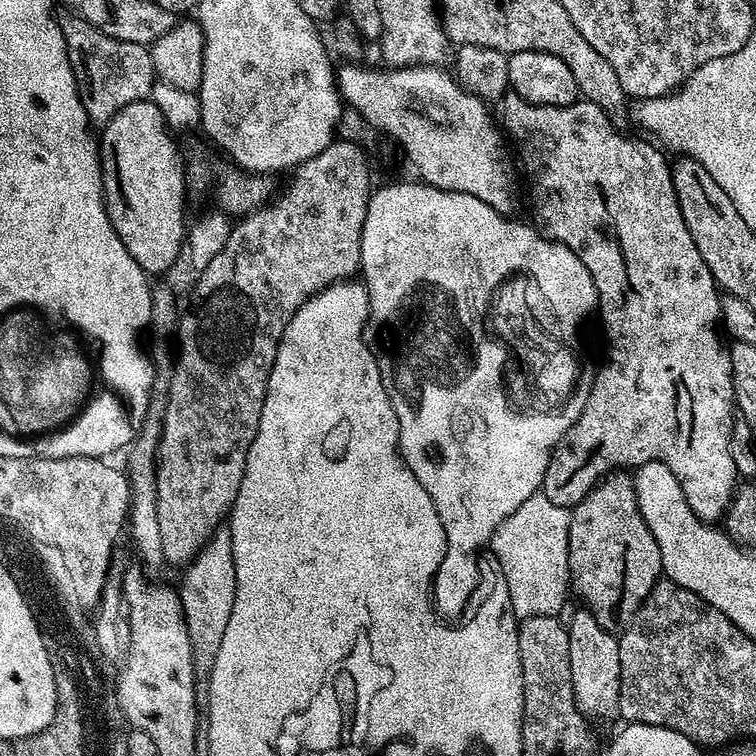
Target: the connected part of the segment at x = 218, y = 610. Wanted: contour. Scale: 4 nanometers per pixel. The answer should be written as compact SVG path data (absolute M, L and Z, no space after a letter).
M227 530L217 531L210 537L191 564L183 569L184 577L178 583L180 601L186 618L186 626L192 643L192 657L196 663L197 677L207 677L214 666L222 634L226 634L226 622L230 622L230 610L234 610L236 575L234 574L234 550Z

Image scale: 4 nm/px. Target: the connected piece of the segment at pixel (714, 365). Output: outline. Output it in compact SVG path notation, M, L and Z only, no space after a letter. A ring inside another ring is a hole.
M509 91L509 92L508 92L508 93L507 93L507 94L505 94L505 95L503 95L503 96L501 96L501 97L500 97L500 99L499 99L499 100L497 100L497 101L495 101L495 104L494 104L494 112L495 112L495 115L496 115L496 116L497 116L497 117L498 117L498 120L499 120L499 123L500 123L500 124L501 124L501 125L502 125L502 128L503 128L503 131L504 131L504 132L505 132L505 133L506 133L506 136L507 136L507 139L508 139L508 140L509 140L509 141L511 141L511 140L510 140L510 139L512 139L512 140L513 140L513 142L514 142L514 143L516 143L516 152L517 152L517 153L516 153L516 152L515 152L515 155L516 155L516 156L517 156L517 157L518 157L518 164L519 164L519 167L520 167L520 168L521 168L521 169L522 169L522 172L523 172L523 168L522 168L522 167L524 167L524 172L525 172L525 174L526 174L526 175L528 175L528 180L529 180L529 182L530 182L530 183L532 183L532 216L533 216L533 218L532 218L532 217L531 217L531 219L532 219L532 220L533 220L533 221L534 221L534 227L535 227L535 229L536 229L536 231L537 231L537 232L539 232L539 233L540 233L540 235L542 235L542 236L545 236L545 238L547 238L547 239L548 239L548 240L557 240L557 242L558 242L558 243L559 243L559 244L565 244L565 246L567 246L567 247L568 247L568 248L569 248L569 249L570 249L570 250L574 250L574 254L578 254L578 258L582 258L582 262L583 262L583 263L584 263L584 265L585 265L585 266L586 266L586 270L590 270L590 278L594 278L594 286L595 286L595 287L596 287L596 298L597 298L597 301L598 301L598 317L599 317L599 316L600 316L600 320L601 320L601 322L602 322L602 323L604 323L604 340L605 340L605 342L606 342L606 343L608 343L608 361L606 361L606 362L605 362L605 364L604 364L604 365L602 365L602 366L601 366L601 365L599 365L599 367L597 367L597 368L596 368L596 377L594 377L594 378L593 378L593 379L592 379L592 389L591 389L591 390L590 390L590 398L589 398L589 399L588 399L588 401L587 401L587 402L586 402L586 406L585 406L585 407L584 407L584 409L583 409L583 410L582 410L582 414L581 414L581 415L580 415L580 416L579 416L579 417L578 417L578 418L577 418L577 420L576 420L576 421L575 421L575 422L574 422L574 426L570 426L570 430L566 430L566 434L562 434L562 438L561 438L561 439L560 439L560 441L558 441L558 443L556 443L556 448L555 448L555 449L554 449L554 450L553 450L553 452L552 452L552 457L551 457L551 458L550 458L550 466L546 466L546 478L545 478L545 479L544 479L544 487L543 487L543 489L542 489L542 494L543 494L543 496L545 496L545 497L546 497L546 498L550 498L550 502L554 502L554 503L555 503L555 504L557 504L557 505L558 505L558 506L562 506L562 507L563 507L563 508L566 508L566 509L571 509L571 508L572 508L572 507L573 507L573 506L575 506L575 505L576 505L576 503L577 503L577 502L579 502L579 501L580 501L580 499L581 499L581 498L583 498L583 497L584 497L584 496L585 496L585 494L586 494L586 493L588 493L588 491L589 491L589 490L591 490L591 488L594 488L594 487L596 487L596 485L597 485L597 483L598 483L598 481L599 481L599 480L600 480L600 479L601 479L601 478L603 478L603 477L605 477L605 476L607 476L607 475L609 475L609 474L611 474L611 473L613 473L613 472L615 472L615 471L617 471L617 470L635 470L635 469L637 469L637 468L639 468L639 467L640 467L640 465L641 465L641 464L645 464L645 463L646 463L646 462L650 462L650 461L651 461L651 460L657 460L657 461L658 461L658 462L662 462L662 463L663 463L663 464L665 464L665 465L666 465L666 466L670 466L670 474L674 474L674 478L678 478L678 482L679 482L679 483L680 483L680 485L681 485L681 486L682 486L682 494L686 494L686 502L688 502L688 503L689 503L689 504L690 504L690 510L692 510L692 511L693 511L693 512L694 512L694 514L695 514L695 515L696 515L696 516L697 516L697 518L699 518L699 520L706 520L706 521L709 521L709 522L716 522L716 521L719 521L719 520L720 520L720 519L721 519L721 517L723 517L723 515L724 515L724 511L726 511L726 510L727 510L727 508L728 508L728 503L729 503L729 502L731 502L731 500L732 500L732 494L733 494L733 492L735 492L735 491L736 491L736 489L737 489L737 487L738 487L738 477L737 477L737 475L736 475L736 467L735 467L735 466L734 466L734 458L730 458L730 434L731 434L731 433L732 433L732 421L733 421L733 419L734 419L734 405L735 405L735 402L736 402L736 395L735 395L735 394L734 394L734 386L733 386L733 385L732 385L732 363L731 363L731 362L730 362L730 351L729 351L729 349L728 349L728 348L727 348L727 347L726 347L726 344L725 344L725 348L724 348L724 344L723 344L723 342L722 342L722 341L720 341L720 336L721 336L721 333L720 333L720 332L719 332L719 331L718 331L718 329L719 329L719 328L720 328L720 327L721 327L721 323L720 323L720 297L721 297L721 295L722 295L722 292L721 292L721 289L720 289L720 288L719 288L719 287L718 287L718 285L717 285L717 282L716 282L716 280L715 280L715 279L714 279L714 277L713 277L713 276L712 276L712 275L711 275L711 274L710 274L710 270L709 270L709 269L708 269L708 267L707 267L707 266L706 266L706 262L702 262L702 254L698 254L698 246L694 246L694 238L690 238L690 230L686 230L686 222L682 222L682 210L678 210L678 198L677 198L677 197L676 197L676 195L675 195L675 194L674 194L674 182L673 182L673 181L672 181L672 166L671 166L671 163L670 163L670 160L669 160L669 157L667 157L667 158L666 158L666 157L664 157L664 156L663 156L663 154L662 154L662 153L660 153L660 152L659 152L659 150L660 150L660 151L661 151L661 149L660 149L660 148L659 148L659 147L657 147L657 145L656 145L656 144L655 144L655 143L652 143L652 144L653 144L653 145L652 145L652 144L647 144L647 142L646 142L646 141L644 141L644 140L631 140L631 138L630 138L630 137L628 137L628 136L623 136L623 134L622 134L622 133L620 133L620 132L616 132L616 128L615 128L615 126L614 126L614 125L612 125L612 120L613 120L613 117L612 117L612 116L611 116L611 115L609 115L609 113L607 113L607 112L604 112L604 111L603 111L603 110L601 110L601 108L599 108L599 106L598 106L598 105L597 105L597 104L594 104L594 103L592 103L592 101L591 101L591 100L586 100L586 99L583 99L583 98L580 98L580 99L577 99L577 101L576 101L576 103L574 103L574 104L571 104L571 105L570 105L570 106L562 106L562 107L561 107L561 108L559 108L559 107L558 107L558 106L542 106L542 105L541 105L541 104L531 104L531 103L530 103L530 102L526 102L526 101L525 101L525 100L523 100L523 98L521 98L521 97L520 97L520 95L518 95L518 93L517 93L517 92L514 92L514 91Z

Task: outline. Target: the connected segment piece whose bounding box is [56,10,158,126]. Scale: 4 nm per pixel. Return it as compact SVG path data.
M57 11L56 21L66 42L82 106L93 125L106 125L110 118L114 118L114 114L118 114L118 110L122 110L122 106L130 106L130 102L147 100L153 95L152 83L155 85L158 77L154 70L152 53L145 45L122 42L90 26L90 22L86 22L86 18L82 18L77 12Z

